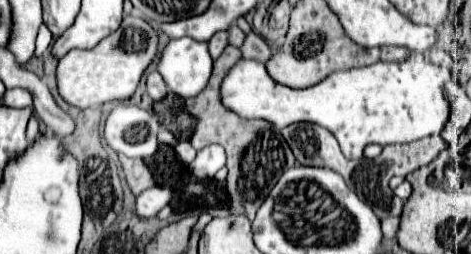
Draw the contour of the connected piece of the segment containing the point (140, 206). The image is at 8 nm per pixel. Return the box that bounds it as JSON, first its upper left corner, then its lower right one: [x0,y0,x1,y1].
[135,187,171,217]

